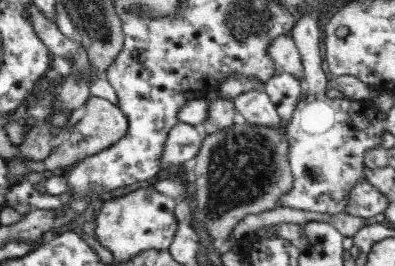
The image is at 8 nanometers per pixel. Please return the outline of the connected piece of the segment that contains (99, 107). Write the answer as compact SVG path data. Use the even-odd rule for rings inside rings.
M92 96L86 102L84 118L72 128L72 136L68 140L64 140L56 150L52 150L52 154L48 158L44 158L42 162L28 162L28 170L30 172L40 172L40 174L48 176L52 170L72 168L80 160L86 160L86 158L94 156L94 154L100 154L100 152L112 148L120 138L126 136L126 132L128 132L128 118L126 118L126 114L116 104L112 104L110 100Z

